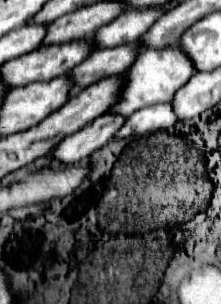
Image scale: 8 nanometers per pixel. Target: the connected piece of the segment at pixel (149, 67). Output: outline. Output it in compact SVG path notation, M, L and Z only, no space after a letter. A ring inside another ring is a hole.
M180 45L142 51L134 61L134 65L126 71L126 85L122 89L120 101L110 109L110 113L120 113L128 117L130 113L142 107L150 107L156 103L170 103L174 99L174 93L188 83L194 71L196 71L194 63L190 63L190 57L186 57L186 51L180 49Z

